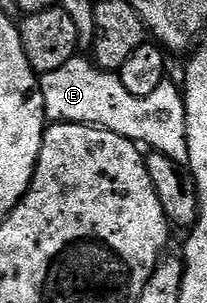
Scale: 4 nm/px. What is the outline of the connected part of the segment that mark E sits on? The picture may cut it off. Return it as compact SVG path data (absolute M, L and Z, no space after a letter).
M75 55L68 63L64 63L64 67L56 67L56 71L41 74L47 122L93 125L96 121L94 113L102 113L101 128L143 146L150 145L146 147L155 153L168 155L168 159L185 166L190 159L186 138L186 102L179 86L177 89L173 80L167 79L160 83L160 87L156 87L156 91L152 91L152 95L128 95L117 72L99 69L87 58L86 61L82 55Z

